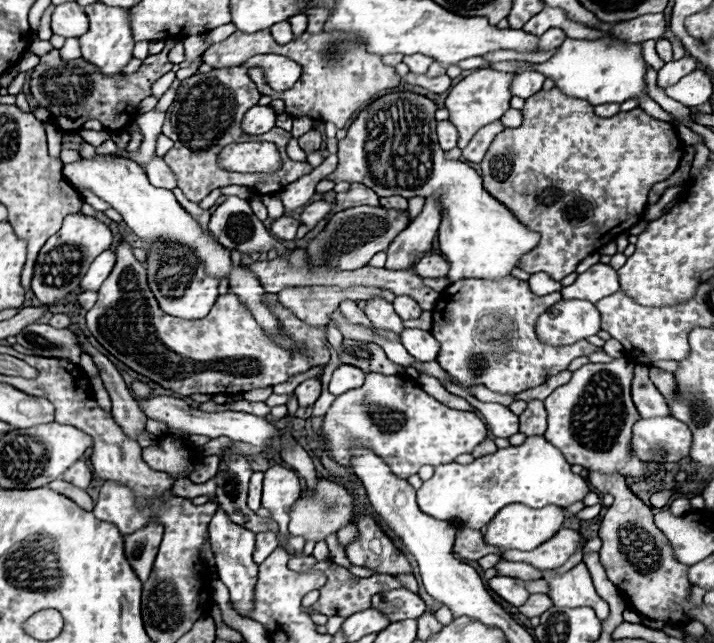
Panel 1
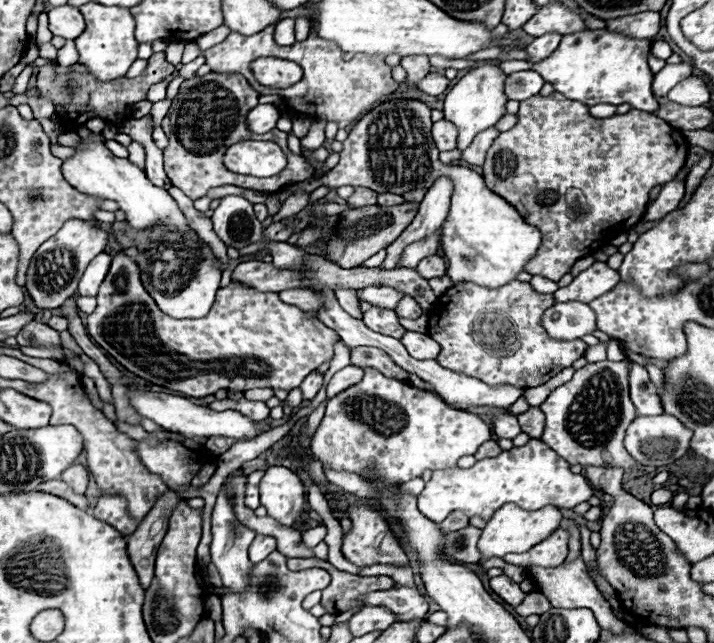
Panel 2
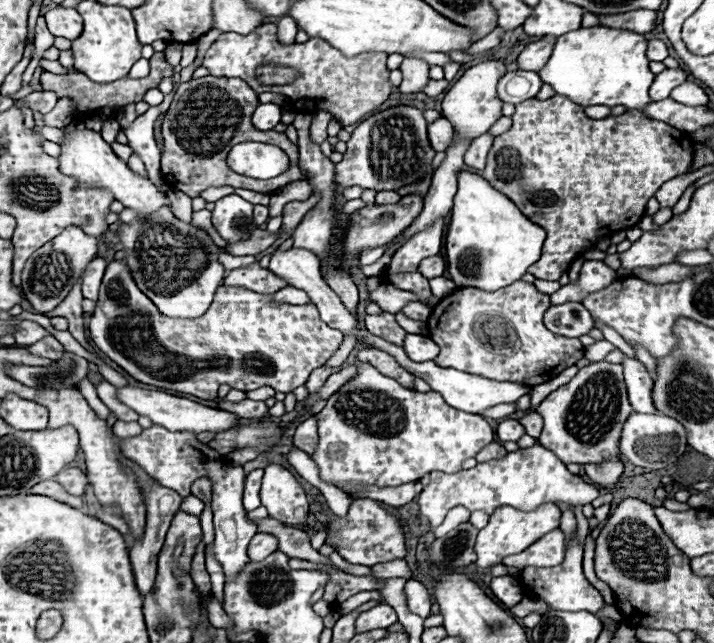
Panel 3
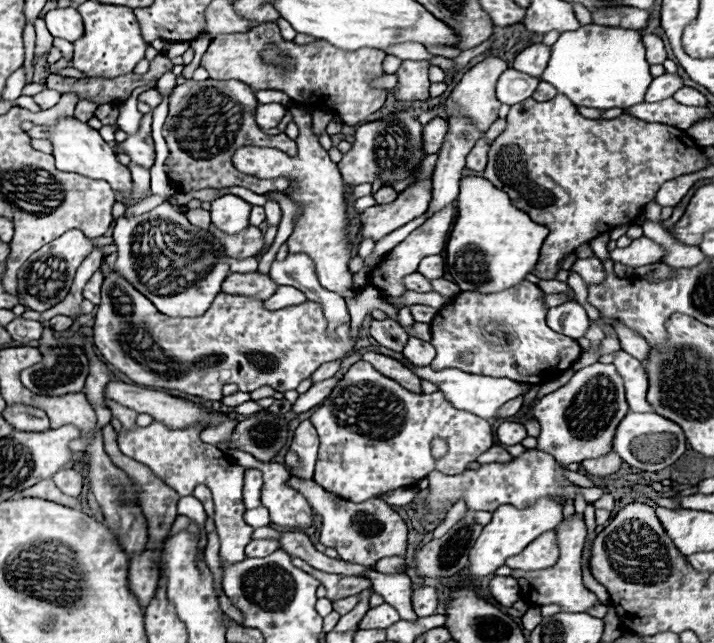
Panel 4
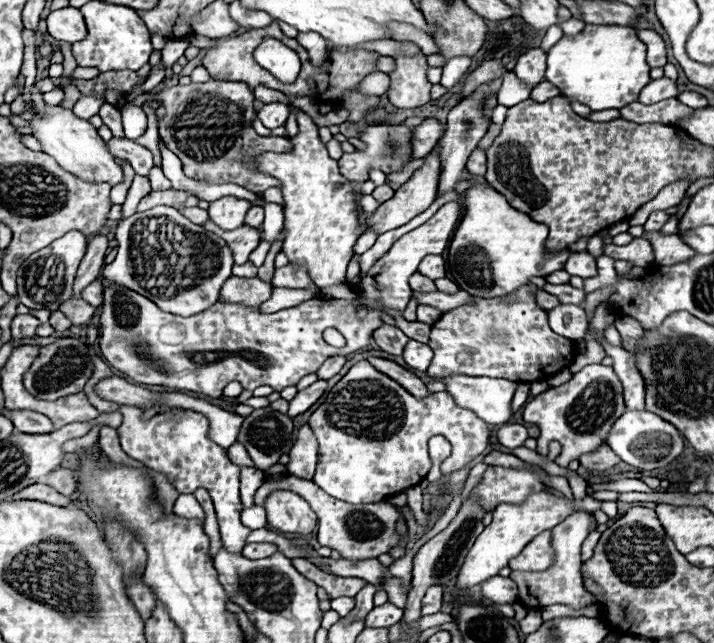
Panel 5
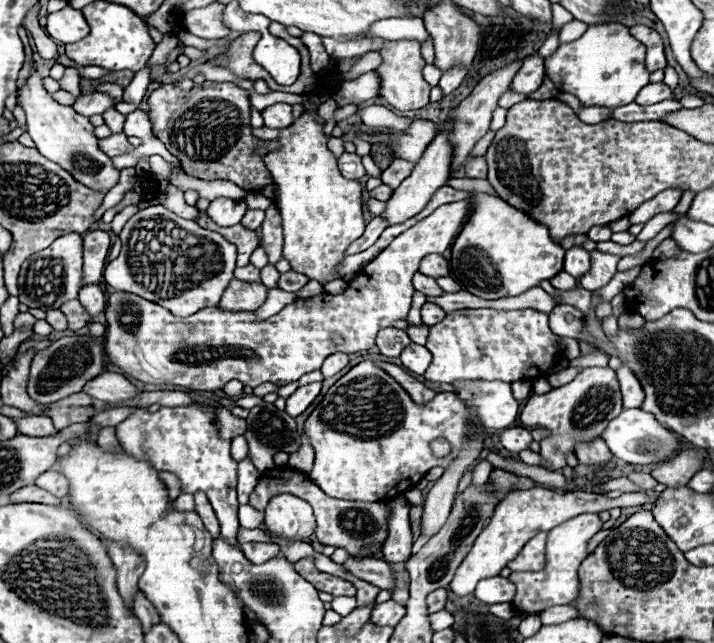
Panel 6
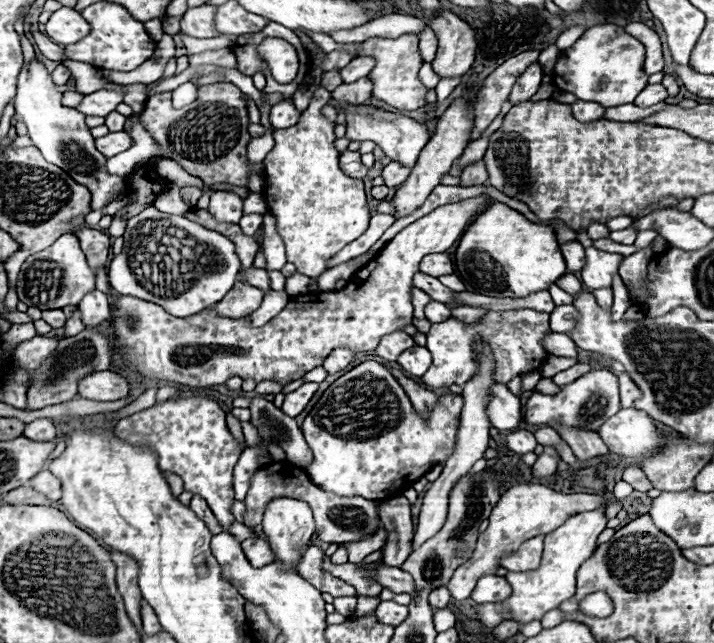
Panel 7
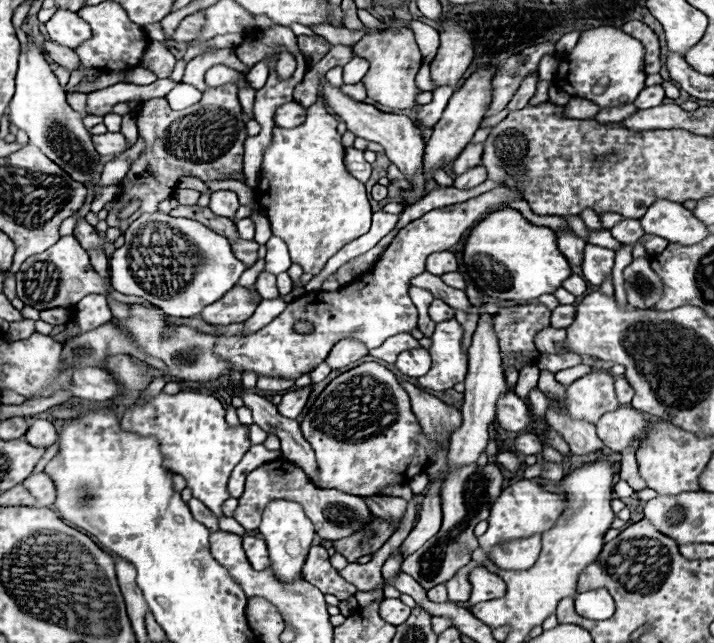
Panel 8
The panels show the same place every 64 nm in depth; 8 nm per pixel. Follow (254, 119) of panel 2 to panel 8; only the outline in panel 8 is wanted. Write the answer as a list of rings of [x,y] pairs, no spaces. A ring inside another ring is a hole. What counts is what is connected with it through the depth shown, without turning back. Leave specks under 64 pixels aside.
[[[288,102],[284,106],[280,106],[274,114],[274,122],[280,128],[296,128],[302,126],[306,122],[306,108],[300,106],[298,102]]]

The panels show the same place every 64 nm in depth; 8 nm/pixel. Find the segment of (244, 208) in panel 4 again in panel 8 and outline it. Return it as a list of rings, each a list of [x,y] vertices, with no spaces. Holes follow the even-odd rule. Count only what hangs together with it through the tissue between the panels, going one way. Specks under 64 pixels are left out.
[[[216,190],[216,192],[210,194],[210,210],[212,210],[216,216],[234,218],[234,214],[236,214],[238,208],[240,208],[240,204],[238,204],[236,192]]]

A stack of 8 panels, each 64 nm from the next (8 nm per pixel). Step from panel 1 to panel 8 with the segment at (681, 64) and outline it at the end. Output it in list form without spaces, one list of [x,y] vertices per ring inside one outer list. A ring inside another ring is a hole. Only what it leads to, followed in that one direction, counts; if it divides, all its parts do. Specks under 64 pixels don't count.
[[[648,86],[644,88],[638,98],[634,100],[634,106],[638,110],[646,110],[646,108],[654,108],[654,106],[660,106],[664,100],[664,88],[662,86]]]

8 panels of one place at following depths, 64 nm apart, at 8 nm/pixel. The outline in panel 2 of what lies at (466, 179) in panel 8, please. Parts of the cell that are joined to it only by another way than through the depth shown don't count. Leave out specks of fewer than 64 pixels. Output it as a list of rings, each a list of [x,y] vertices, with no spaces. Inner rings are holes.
[[[488,128],[488,130],[480,132],[480,136],[476,136],[472,140],[472,144],[466,150],[462,150],[462,160],[468,162],[468,164],[472,164],[472,166],[482,166],[484,158],[486,158],[486,152],[492,146],[492,142],[494,142],[496,136],[498,134],[496,134],[494,128]]]

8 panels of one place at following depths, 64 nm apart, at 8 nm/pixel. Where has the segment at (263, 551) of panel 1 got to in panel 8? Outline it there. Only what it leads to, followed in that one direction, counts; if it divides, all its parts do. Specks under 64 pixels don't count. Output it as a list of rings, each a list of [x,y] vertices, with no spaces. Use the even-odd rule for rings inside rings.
[[[244,536],[244,552],[246,552],[250,564],[254,566],[254,570],[264,570],[270,566],[264,540],[254,538],[254,536]]]

